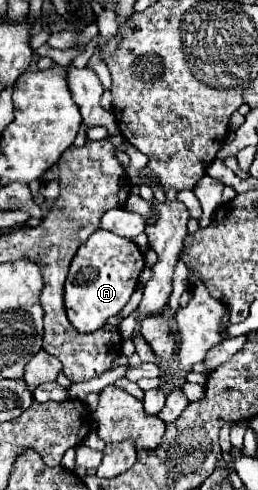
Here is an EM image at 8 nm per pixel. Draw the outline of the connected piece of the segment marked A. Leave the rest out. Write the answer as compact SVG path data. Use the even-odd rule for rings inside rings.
M97 229L91 239L79 247L65 281L65 307L73 327L81 333L101 329L109 317L117 315L129 303L143 269L145 255L131 239Z

